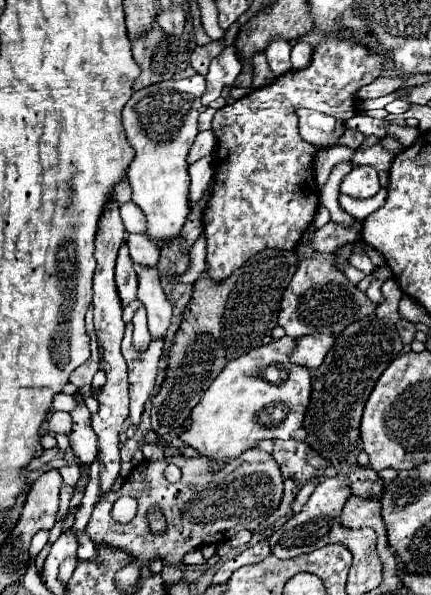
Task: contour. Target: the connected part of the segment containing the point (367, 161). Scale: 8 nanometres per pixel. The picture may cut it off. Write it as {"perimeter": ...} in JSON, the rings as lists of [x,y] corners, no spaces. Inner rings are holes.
{"perimeter":[[[377,143],[377,145],[373,145],[373,147],[365,149],[365,151],[357,151],[357,161],[353,159],[351,163],[353,165],[373,165],[378,172],[388,171],[394,158],[395,154],[393,152],[385,149],[385,147],[381,147]],[[367,153],[371,157],[367,157]]]}

